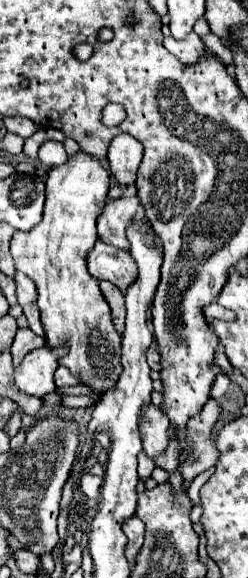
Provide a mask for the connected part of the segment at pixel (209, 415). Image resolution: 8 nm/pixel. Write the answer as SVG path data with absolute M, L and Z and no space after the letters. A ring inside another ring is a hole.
M210 398L206 402L204 410L200 414L196 414L188 422L188 428L190 428L188 438L192 442L192 448L194 448L194 454L196 454L196 462L190 464L190 466L186 466L186 462L184 464L180 462L178 470L182 472L184 482L190 482L194 476L198 476L200 472L212 468L218 462L220 454L218 454L216 444L212 440L212 428L218 422L220 412L222 412L222 406L214 398Z

